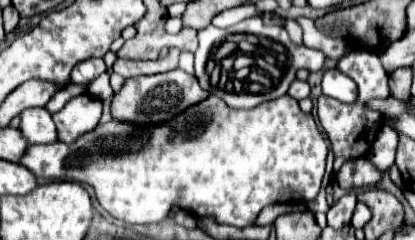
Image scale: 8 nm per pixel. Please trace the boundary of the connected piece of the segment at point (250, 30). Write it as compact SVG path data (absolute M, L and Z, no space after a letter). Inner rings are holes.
M253 16L249 20L243 20L243 22L235 24L235 26L231 26L231 28L225 28L225 30L215 28L213 24L203 28L203 30L199 30L199 48L195 52L195 78L199 80L203 90L223 98L223 102L227 106L231 106L231 108L255 108L261 102L275 100L275 98L287 94L287 88L295 80L295 72L299 68L323 70L323 64L325 64L325 54L323 52L307 48L307 46L295 46L289 40L289 34L287 34L285 28L265 26L259 16ZM231 34L253 34L253 36L261 36L261 38L271 40L271 64L267 64L263 56L257 56L255 66L247 66L245 70L237 72L233 66L225 68L219 62L215 62L217 48Z

